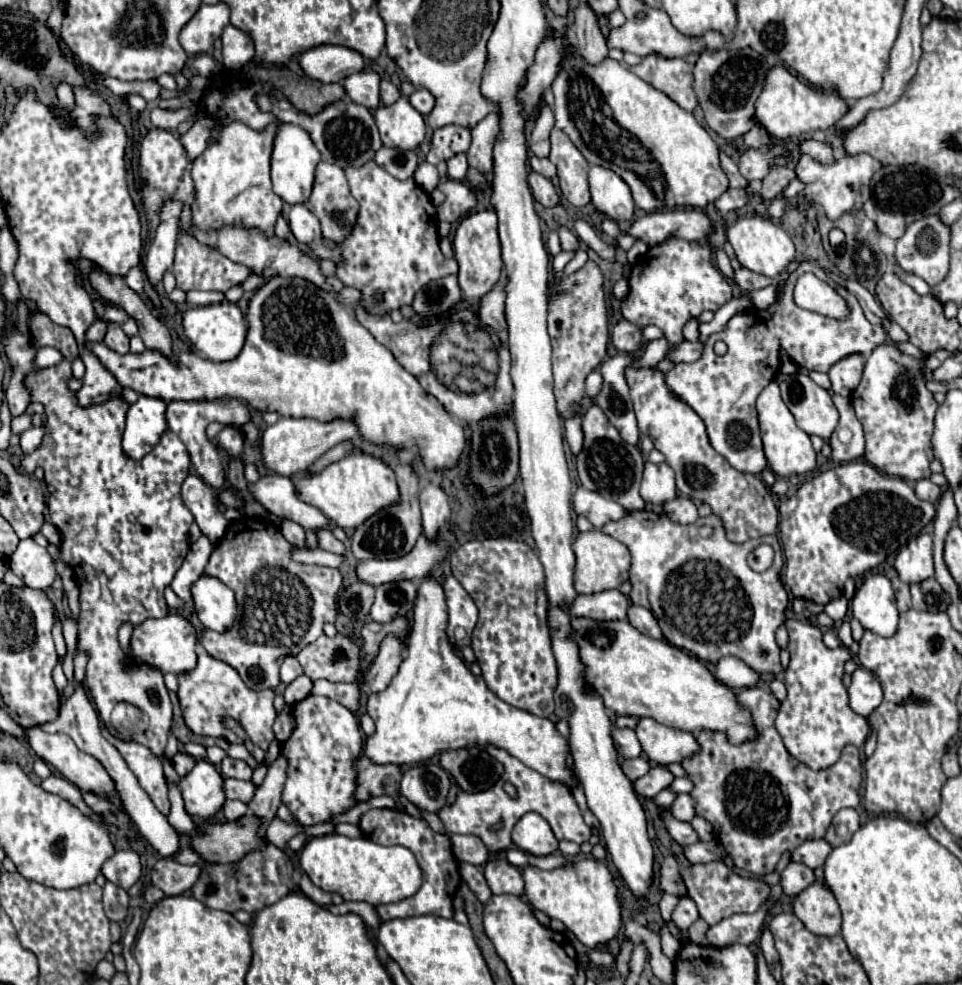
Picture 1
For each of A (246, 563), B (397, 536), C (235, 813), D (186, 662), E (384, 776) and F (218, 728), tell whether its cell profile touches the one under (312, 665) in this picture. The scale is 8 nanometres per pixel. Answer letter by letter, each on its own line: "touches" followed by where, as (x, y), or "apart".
A: touches (308, 644)
B: apart
C: apart
D: apart
E: apart
F: apart

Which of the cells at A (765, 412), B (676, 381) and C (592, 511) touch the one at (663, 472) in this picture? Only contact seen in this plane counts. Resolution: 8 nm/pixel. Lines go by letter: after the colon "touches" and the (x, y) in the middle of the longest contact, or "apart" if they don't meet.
A: apart
B: apart
C: apart

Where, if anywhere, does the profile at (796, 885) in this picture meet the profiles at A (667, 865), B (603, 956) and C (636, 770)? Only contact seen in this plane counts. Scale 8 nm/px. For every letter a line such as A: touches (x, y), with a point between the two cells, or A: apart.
A: apart
B: apart
C: apart

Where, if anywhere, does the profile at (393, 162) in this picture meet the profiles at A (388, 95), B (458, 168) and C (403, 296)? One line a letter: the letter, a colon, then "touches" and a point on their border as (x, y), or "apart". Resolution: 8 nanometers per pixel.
A: apart
B: apart
C: touches (390, 173)

